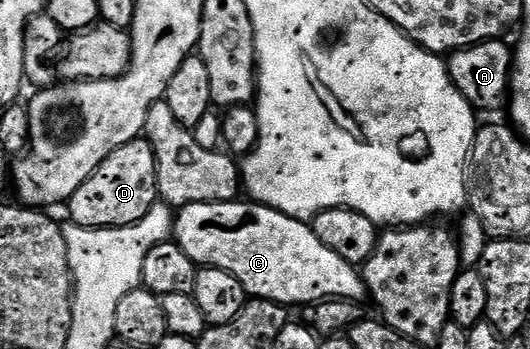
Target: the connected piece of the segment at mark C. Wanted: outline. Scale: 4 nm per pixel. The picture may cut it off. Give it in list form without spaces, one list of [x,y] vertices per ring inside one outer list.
[[[227,200],[224,204],[186,204],[175,216],[175,242],[198,266],[227,270],[235,274],[246,297],[274,300],[277,304],[308,306],[318,300],[364,301],[367,296],[365,280],[354,265],[348,264],[335,250],[323,246],[306,221],[296,220],[265,204]]]

